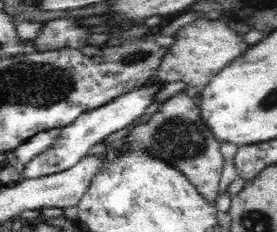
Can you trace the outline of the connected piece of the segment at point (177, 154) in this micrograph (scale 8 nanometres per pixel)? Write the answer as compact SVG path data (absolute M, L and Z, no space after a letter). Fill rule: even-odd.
M186 91L178 92L171 98L168 98L162 103L160 109L154 113L144 124L138 124L134 128L130 128L128 133L122 133L119 142L129 142L134 148L148 147L150 151L154 151L160 158L172 164L176 169L190 179L190 182L202 194L204 201L208 204L215 204L218 198L218 183L224 166L224 157L220 153L221 143L216 141L208 132L207 128L202 124L198 116L198 107L195 101L186 95Z

